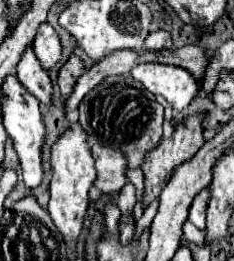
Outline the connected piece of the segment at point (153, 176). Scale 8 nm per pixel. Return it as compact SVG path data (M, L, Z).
M190 115L182 119L176 123L170 137L162 137L162 141L146 153L142 163L146 177L144 207L148 207L148 203L158 197L158 193L164 189L164 183L168 183L172 177L174 167L192 159L192 155L196 155L196 151L204 145L202 119L202 115Z

